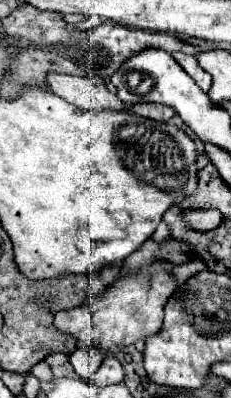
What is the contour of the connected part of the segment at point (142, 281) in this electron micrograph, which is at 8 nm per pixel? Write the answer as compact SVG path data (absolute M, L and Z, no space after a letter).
M157 262L153 266L141 268L137 274L121 276L95 304L83 304L65 312L57 312L53 322L55 328L73 336L77 344L87 350L97 348L105 358L109 354L115 356L121 348L131 346L137 340L153 336L163 324L163 308L175 290L175 280L167 274L167 268L171 266L173 264L169 262Z

